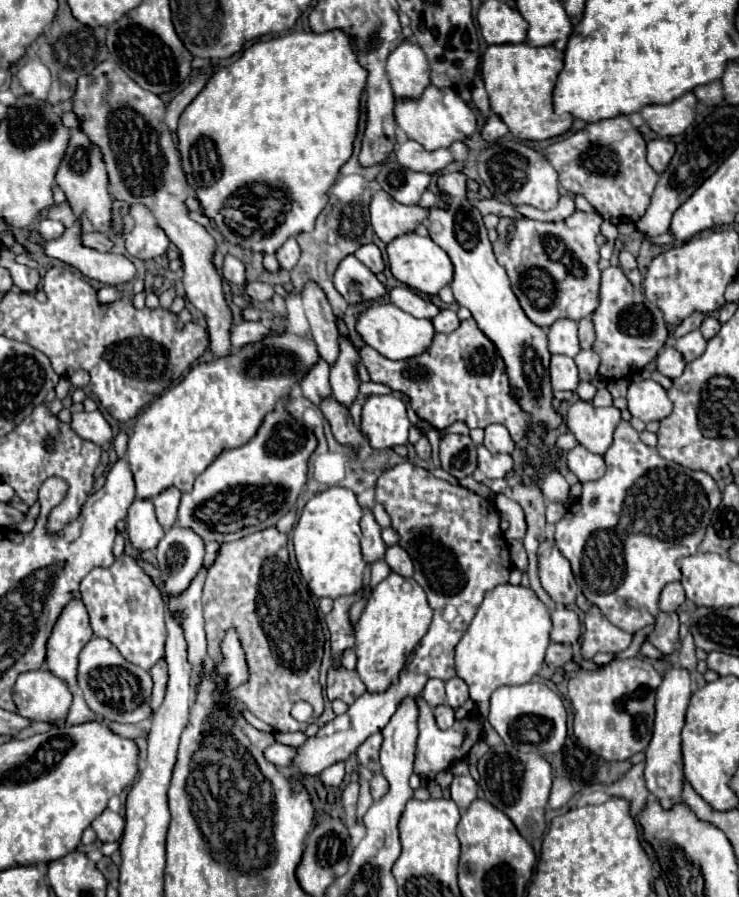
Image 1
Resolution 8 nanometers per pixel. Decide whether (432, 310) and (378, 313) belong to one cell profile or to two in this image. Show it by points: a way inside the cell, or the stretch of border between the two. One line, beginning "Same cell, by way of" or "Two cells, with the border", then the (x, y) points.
Two cells, with the border (388, 301), (415, 318), (431, 320)

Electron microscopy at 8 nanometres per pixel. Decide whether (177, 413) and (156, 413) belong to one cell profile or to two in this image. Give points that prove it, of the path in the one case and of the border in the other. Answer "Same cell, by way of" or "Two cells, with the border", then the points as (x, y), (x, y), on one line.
Same cell, by way of (166, 412)

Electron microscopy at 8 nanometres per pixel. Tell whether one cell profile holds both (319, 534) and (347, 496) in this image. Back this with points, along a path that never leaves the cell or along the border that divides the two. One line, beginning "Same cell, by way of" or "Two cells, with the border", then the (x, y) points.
Same cell, by way of (321, 539)

